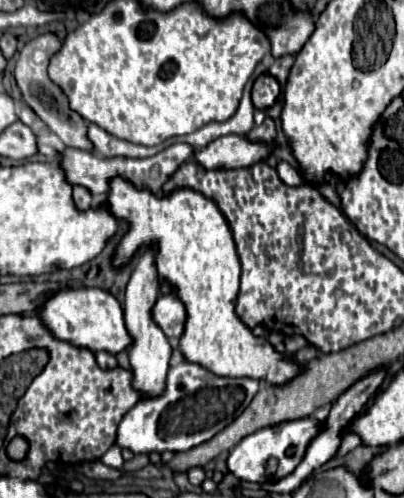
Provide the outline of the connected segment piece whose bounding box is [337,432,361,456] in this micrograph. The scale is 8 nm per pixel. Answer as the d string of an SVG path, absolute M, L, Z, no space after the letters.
M355 432L345 434L345 436L343 436L343 442L341 442L341 448L339 448L339 452L337 452L337 456L347 454L349 450L353 450L353 448L359 446L359 444L361 444L361 436L359 436L359 434L355 434Z

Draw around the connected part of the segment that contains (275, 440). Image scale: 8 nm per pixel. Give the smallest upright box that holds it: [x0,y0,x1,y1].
[227,416,323,482]

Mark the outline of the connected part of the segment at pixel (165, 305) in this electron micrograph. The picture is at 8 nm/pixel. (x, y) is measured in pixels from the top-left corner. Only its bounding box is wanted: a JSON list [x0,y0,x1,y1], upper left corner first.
[153,294,187,346]

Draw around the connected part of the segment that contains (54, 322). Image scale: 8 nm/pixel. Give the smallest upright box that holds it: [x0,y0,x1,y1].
[41,286,133,354]

